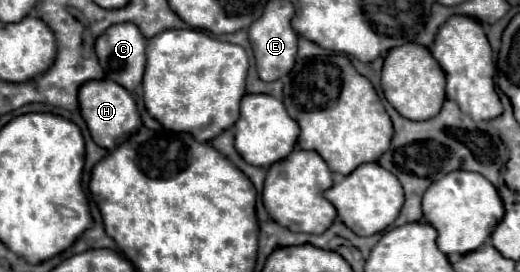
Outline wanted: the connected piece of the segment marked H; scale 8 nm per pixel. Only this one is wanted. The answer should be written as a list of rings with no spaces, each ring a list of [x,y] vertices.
[[[108,78],[82,84],[78,92],[78,102],[80,102],[82,118],[86,120],[88,130],[92,134],[92,140],[106,150],[114,150],[126,134],[132,134],[142,126],[132,94],[124,86],[118,86],[116,82],[110,82]]]

